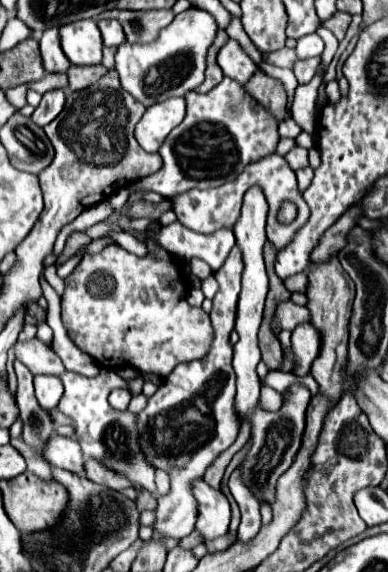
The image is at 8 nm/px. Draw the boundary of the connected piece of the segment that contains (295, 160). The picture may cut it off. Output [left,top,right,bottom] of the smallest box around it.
[285,147,309,171]

